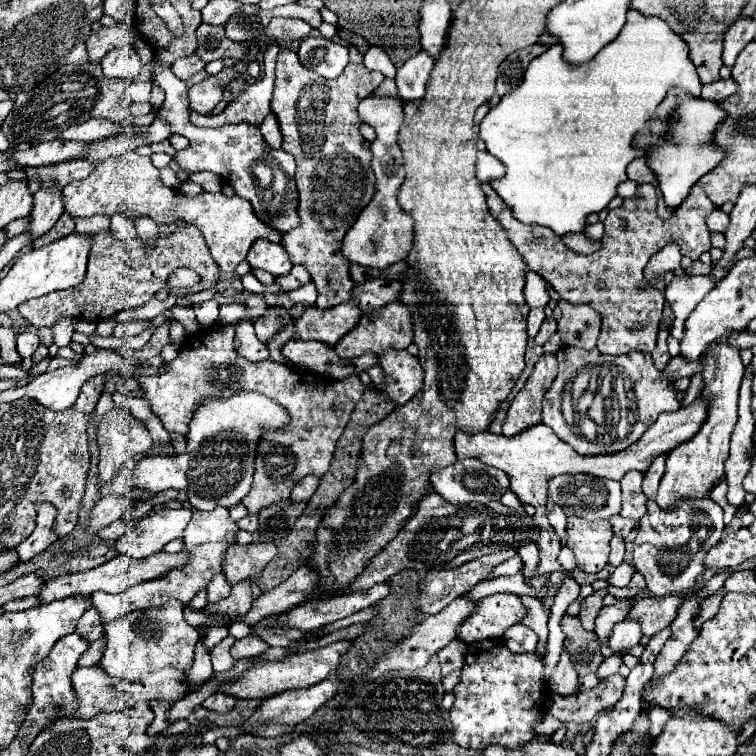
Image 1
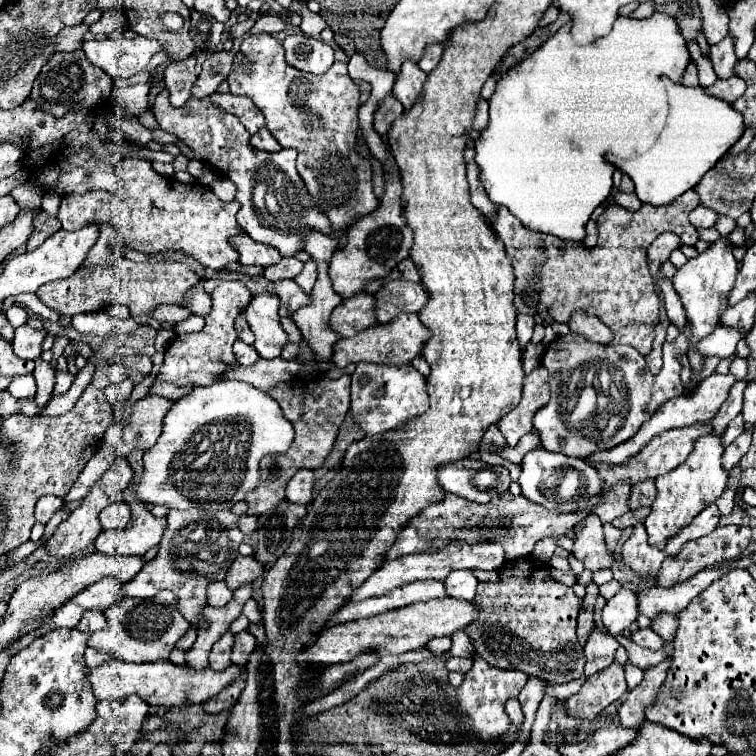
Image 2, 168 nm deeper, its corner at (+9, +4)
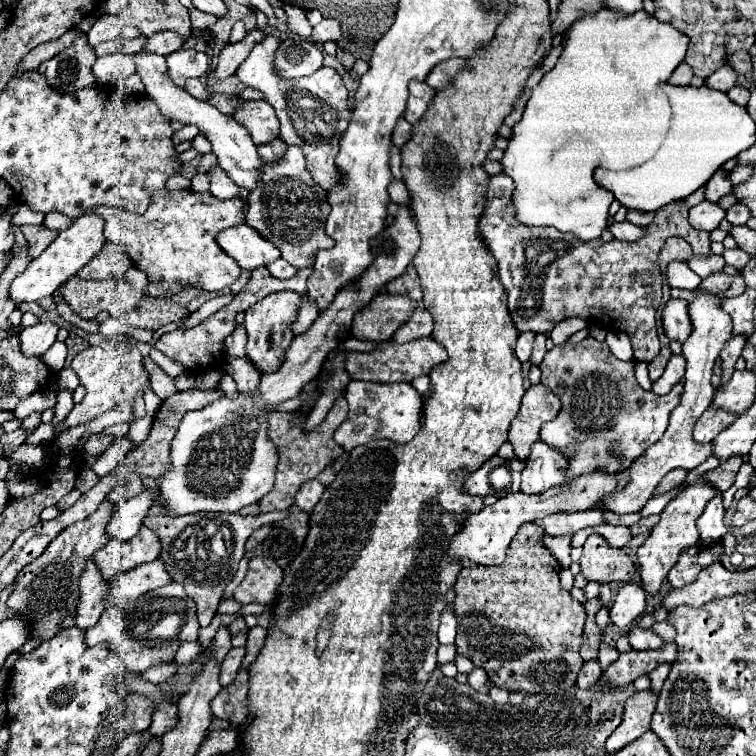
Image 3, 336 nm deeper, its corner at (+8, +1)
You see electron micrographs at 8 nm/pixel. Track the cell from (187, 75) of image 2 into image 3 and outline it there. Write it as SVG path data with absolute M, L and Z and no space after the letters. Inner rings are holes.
M186 79L184 89L186 89L192 97L196 97L196 99L202 99L202 101L208 99L208 89L206 89L206 85L204 85L202 79Z

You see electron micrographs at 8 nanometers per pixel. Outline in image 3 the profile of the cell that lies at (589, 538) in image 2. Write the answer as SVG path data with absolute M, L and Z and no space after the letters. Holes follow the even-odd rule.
M590 535L586 539L580 569L588 581L600 583L630 583L636 575L632 559L622 549L610 547L602 535Z

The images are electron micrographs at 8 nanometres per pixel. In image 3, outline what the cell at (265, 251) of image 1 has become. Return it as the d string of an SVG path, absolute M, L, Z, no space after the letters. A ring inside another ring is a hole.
M244 223L238 227L220 231L216 241L232 259L238 261L238 265L242 269L248 269L248 271L266 267L268 263L272 263L280 257L278 247L274 247L270 241L262 239L254 229L250 229Z

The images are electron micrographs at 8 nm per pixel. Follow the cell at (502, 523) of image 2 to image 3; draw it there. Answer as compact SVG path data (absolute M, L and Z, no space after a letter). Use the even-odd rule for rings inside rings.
M676 469L676 471L670 471L660 483L658 483L658 487L654 489L654 493L652 493L652 497L658 497L658 495L664 495L664 493L668 493L670 489L674 489L676 485L680 485L684 479L686 479L686 471L682 469Z

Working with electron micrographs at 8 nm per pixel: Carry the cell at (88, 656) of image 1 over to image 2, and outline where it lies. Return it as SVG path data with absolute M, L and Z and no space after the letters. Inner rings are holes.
M87 648L85 650L85 662L87 666L93 670L95 666L103 666L103 662L113 660L113 654L107 654L103 650L95 650L95 648Z

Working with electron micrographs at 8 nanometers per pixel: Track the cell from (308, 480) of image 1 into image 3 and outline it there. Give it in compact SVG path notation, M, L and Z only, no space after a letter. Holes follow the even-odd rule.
M310 479L310 481L306 481L304 485L300 485L300 489L296 491L294 503L296 503L302 511L310 513L310 511L314 509L314 505L318 503L322 491L324 491L324 485L322 485L320 481L316 481L316 479Z

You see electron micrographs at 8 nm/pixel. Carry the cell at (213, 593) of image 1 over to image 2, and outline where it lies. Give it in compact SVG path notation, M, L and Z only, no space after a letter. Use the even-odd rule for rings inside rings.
M213 582L207 588L207 598L209 598L209 606L221 608L221 606L225 606L233 598L233 592L227 590L227 586L223 582Z

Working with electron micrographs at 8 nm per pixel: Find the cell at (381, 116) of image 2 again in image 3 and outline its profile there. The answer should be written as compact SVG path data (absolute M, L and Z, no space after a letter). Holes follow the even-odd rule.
M400 117L394 127L394 133L392 133L392 143L396 147L402 147L410 139L410 129L412 129L412 125L404 117Z

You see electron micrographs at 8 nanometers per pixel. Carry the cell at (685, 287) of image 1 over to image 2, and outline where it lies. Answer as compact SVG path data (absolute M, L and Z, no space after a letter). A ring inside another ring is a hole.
M685 326L675 342L665 342L663 346L663 370L653 376L647 370L645 358L635 352L631 346L621 344L595 344L581 334L569 332L567 336L559 336L555 342L549 344L541 358L541 366L545 366L551 374L551 400L533 416L533 426L541 438L541 446L547 450L563 452L567 456L589 458L599 450L611 450L617 444L627 442L631 436L639 432L639 426L651 418L651 414L667 400L677 398L683 394L681 382L681 364L677 354L687 352L687 338L689 326ZM577 376L577 378L575 378ZM589 380L603 380L603 392L599 394L599 408L587 420L579 422L579 428L571 426L569 414L573 408L561 408L563 400L571 400ZM609 380L609 386L605 382ZM627 380L627 384L625 384Z

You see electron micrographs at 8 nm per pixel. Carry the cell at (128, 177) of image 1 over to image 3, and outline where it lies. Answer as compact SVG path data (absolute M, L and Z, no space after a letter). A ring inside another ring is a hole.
M164 187L152 193L152 201L142 215L108 205L85 209L85 215L96 213L103 217L106 239L122 247L150 281L162 281L170 291L176 291L182 285L200 285L206 291L222 291L240 277L242 269L224 253L224 249L220 249L216 235L222 229L244 223L244 207L244 199L238 197L222 201L210 193L196 193L192 189L170 191Z

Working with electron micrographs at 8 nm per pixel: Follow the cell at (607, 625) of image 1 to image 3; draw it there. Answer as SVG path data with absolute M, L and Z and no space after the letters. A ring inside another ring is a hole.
M592 659L592 661L586 661L582 671L580 671L580 677L576 681L576 685L580 689L590 689L596 685L596 681L600 679L600 673L602 673L602 667L600 667L600 661L598 659Z

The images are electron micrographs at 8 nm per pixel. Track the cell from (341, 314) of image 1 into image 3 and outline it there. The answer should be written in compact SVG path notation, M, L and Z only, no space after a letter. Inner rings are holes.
M376 295L368 307L354 315L350 333L360 341L380 343L394 335L394 331L412 315L416 301L406 295Z

